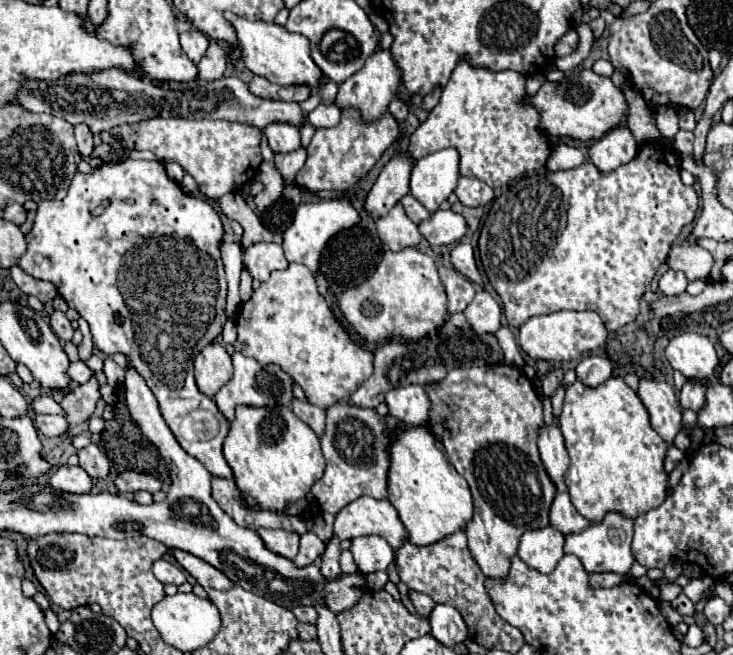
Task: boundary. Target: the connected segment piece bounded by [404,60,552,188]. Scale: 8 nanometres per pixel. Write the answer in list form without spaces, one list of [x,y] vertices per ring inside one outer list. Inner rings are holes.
[[[462,60],[444,86],[436,108],[410,136],[404,154],[412,162],[418,162],[432,152],[456,148],[460,154],[460,176],[476,176],[492,188],[544,168],[552,152],[552,142],[540,130],[540,112],[524,102],[524,84],[526,78],[518,72],[490,72]]]

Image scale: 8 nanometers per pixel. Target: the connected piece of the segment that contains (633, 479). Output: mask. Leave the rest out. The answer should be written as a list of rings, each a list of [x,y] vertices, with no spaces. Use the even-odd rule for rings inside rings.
[[[612,376],[608,382],[596,388],[588,388],[576,380],[566,390],[560,428],[566,440],[566,450],[570,454],[570,468],[564,480],[568,484],[572,504],[584,518],[594,524],[600,524],[608,512],[620,512],[628,518],[638,518],[664,502],[668,484],[668,474],[664,472],[664,456],[668,444],[664,444],[664,438],[650,426],[648,412],[638,394],[630,390],[620,376]]]

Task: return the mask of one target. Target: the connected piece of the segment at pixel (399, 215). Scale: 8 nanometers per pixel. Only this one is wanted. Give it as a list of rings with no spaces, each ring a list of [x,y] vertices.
[[[396,204],[386,216],[378,218],[378,236],[380,240],[392,250],[398,252],[400,248],[418,246],[422,236],[418,232],[418,226],[404,214],[402,206]]]

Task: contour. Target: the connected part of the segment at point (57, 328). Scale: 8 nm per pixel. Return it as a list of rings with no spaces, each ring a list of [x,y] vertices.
[[[54,310],[52,314],[50,314],[50,328],[54,330],[54,334],[62,340],[62,342],[66,342],[66,340],[72,340],[72,334],[74,334],[74,330],[72,330],[72,326],[70,326],[70,320],[66,318],[66,314],[64,312],[60,312],[60,310]]]

